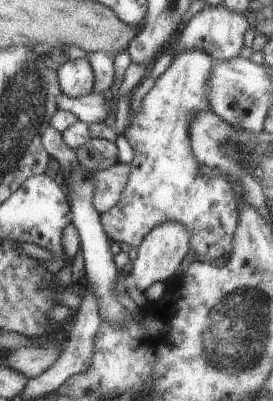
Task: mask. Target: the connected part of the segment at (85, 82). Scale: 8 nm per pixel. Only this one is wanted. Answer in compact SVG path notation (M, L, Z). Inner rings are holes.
M87 57L73 59L57 68L57 80L62 93L78 98L93 90L93 70Z

